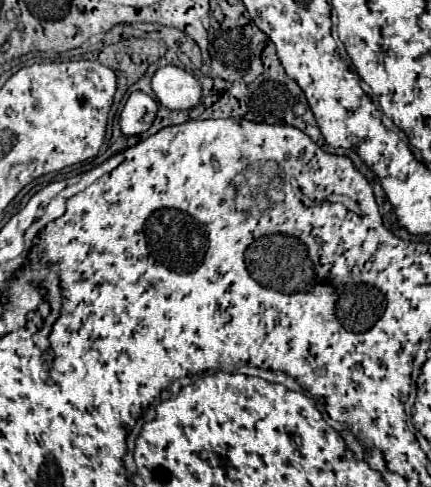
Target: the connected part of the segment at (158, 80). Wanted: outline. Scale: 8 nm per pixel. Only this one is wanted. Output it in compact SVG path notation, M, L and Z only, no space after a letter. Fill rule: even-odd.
M175 65L159 67L153 75L151 87L159 103L167 109L185 111L193 109L201 101L201 85L197 83L197 79Z

